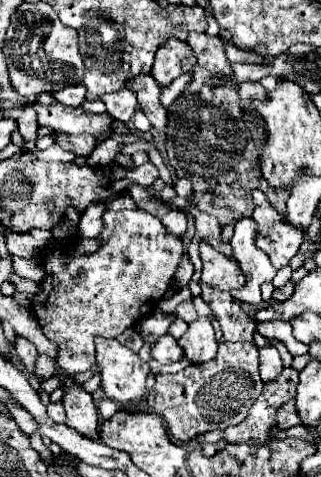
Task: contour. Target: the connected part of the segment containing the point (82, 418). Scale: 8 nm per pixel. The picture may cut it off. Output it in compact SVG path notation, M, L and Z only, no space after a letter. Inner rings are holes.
M65 378L63 386L67 386L67 394L63 396L63 406L67 414L65 424L77 430L79 434L83 434L85 438L99 440L99 430L97 430L99 414L91 394L87 394L85 390L79 390L79 386L69 378Z

